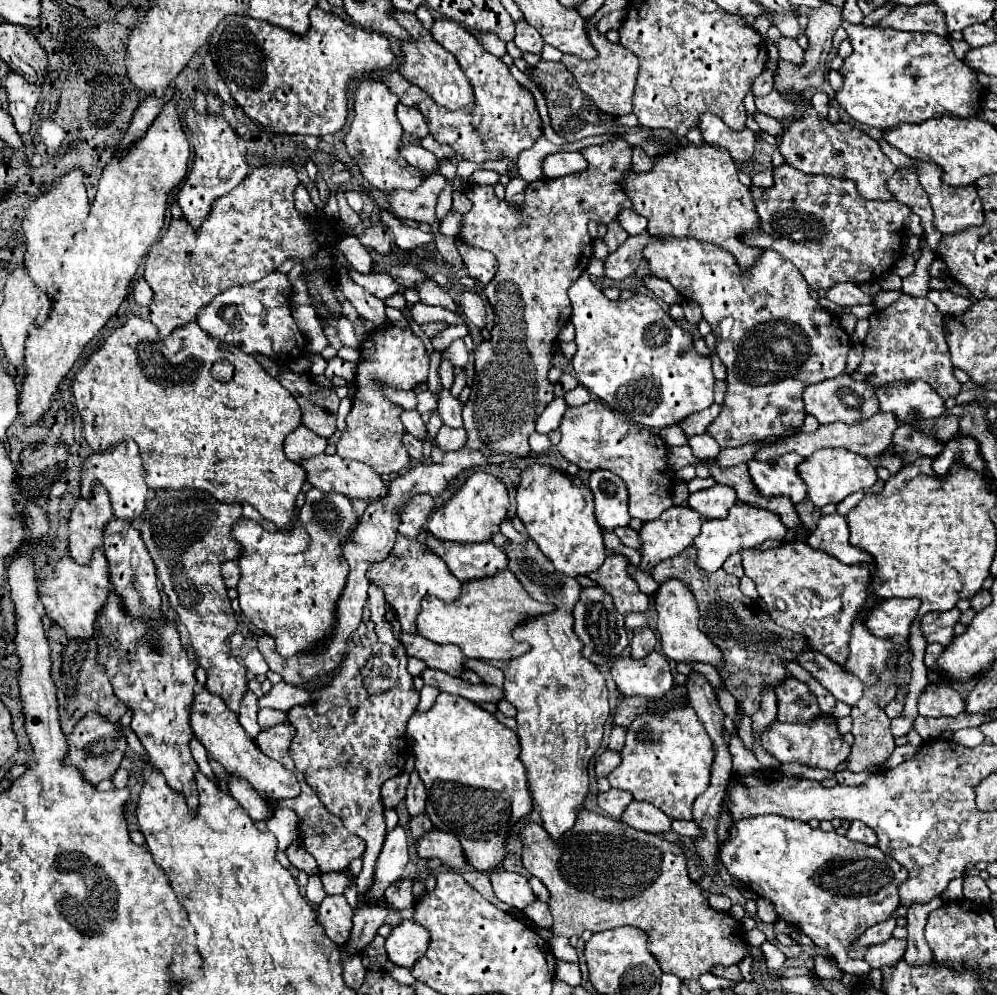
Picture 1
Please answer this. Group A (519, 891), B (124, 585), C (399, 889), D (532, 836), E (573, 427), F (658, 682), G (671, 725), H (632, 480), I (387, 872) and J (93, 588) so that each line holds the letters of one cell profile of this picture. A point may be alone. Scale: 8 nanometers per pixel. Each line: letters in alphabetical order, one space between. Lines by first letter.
A
B
C
D
E H
F
G
I
J

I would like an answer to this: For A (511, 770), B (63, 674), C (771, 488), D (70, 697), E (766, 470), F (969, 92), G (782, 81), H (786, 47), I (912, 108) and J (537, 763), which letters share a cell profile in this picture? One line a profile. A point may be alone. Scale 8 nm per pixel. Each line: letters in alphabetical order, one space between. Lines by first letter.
A
B D
C E
F I
G
H
J

